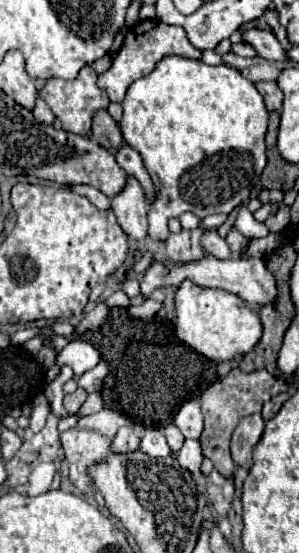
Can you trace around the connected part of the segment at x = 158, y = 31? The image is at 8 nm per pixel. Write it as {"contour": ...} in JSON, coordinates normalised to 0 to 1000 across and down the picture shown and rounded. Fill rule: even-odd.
{"contour":[[[465,38],[445,45],[445,52],[425,56],[411,85],[378,103],[378,118],[365,121],[365,128],[331,136],[324,154],[338,161],[351,157],[351,165],[365,168],[365,179],[378,186],[405,186],[425,157],[445,146],[498,136],[518,125],[518,118],[559,99],[592,99],[592,103],[619,103],[619,107],[672,107],[672,92],[632,78],[632,71],[619,67],[619,56],[605,56],[605,49],[552,45],[538,38]]]}

